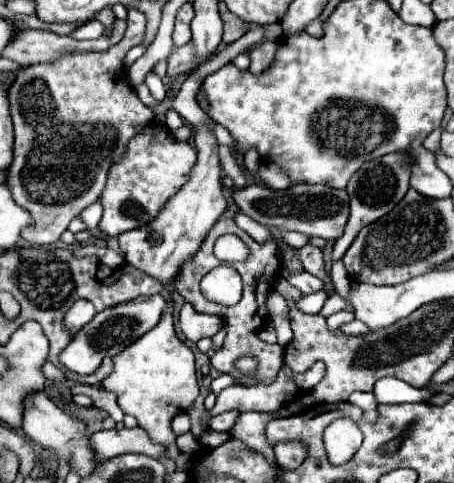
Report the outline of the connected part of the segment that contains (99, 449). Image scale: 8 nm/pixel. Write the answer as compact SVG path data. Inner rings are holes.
M121 428L121 430L101 430L91 436L91 446L97 458L115 458L121 454L145 454L153 458L167 458L165 448L153 442L141 428Z

